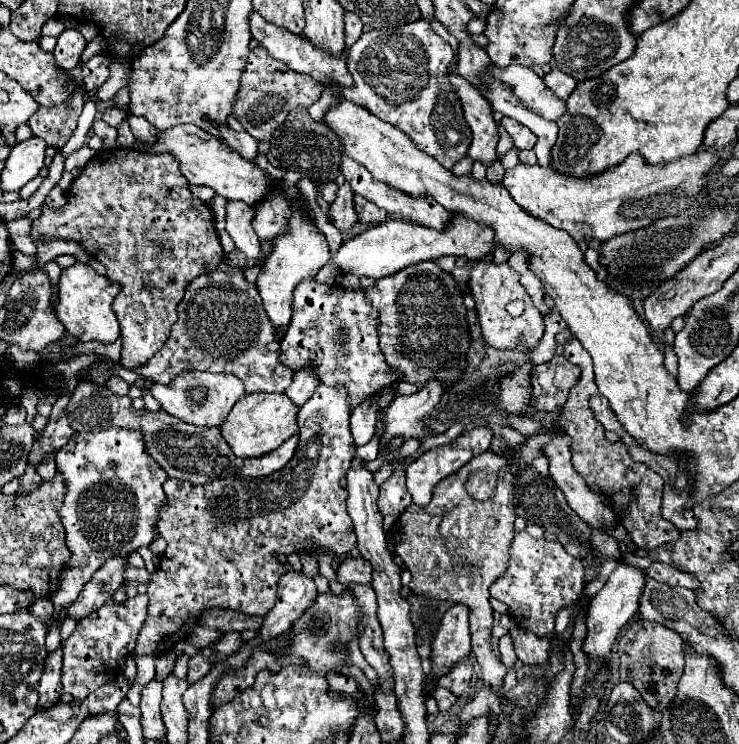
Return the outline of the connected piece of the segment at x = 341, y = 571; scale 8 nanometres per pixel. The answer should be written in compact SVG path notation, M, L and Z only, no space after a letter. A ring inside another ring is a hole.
M345 557L341 565L337 567L337 581L343 585L349 585L349 583L369 585L371 583L371 563L365 561L363 557L359 559Z

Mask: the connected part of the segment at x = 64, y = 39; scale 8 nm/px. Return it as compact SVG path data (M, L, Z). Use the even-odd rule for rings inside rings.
M65 29L57 37L57 47L53 51L53 55L57 59L57 65L65 71L71 71L79 63L85 45L87 45L87 41L77 29Z

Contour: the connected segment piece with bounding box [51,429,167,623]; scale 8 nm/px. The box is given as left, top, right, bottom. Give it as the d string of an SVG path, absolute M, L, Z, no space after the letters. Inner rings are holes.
M127 429L73 433L55 461L67 481L61 523L71 551L71 559L61 573L59 589L51 595L61 623L67 617L65 607L77 599L105 559L131 555L141 545L149 545L155 539L153 527L157 523L157 507L165 501L163 483L167 473L145 451L141 433Z

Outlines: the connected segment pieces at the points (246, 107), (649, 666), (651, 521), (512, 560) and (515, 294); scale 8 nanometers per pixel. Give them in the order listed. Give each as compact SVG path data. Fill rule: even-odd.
M257 47L249 53L241 77L241 87L237 91L237 99L233 105L233 115L243 125L243 129L257 141L269 141L275 123L273 119L285 119L291 109L309 107L319 97L321 97L321 85L313 77L291 71L289 67L285 67L285 63L273 59L263 47Z
M633 621L619 639L619 673L621 681L629 681L641 693L653 711L665 711L671 703L669 697L677 695L681 667L685 667L685 641L675 631L649 621Z
M571 337L565 345L563 345L563 355L565 359L569 359L571 363L577 363L581 367L581 379L579 383L571 389L569 393L569 399L563 407L563 415L561 415L561 425L565 427L565 433L571 437L571 455L573 455L573 467L579 471L579 475L585 479L585 483L589 485L589 489L597 495L601 495L601 499L605 499L605 503L609 503L609 507L613 509L613 513L621 519L623 527L627 529L627 533L631 535L633 543L639 545L641 549L654 549L662 546L665 543L676 541L680 537L680 531L674 527L674 525L663 519L661 515L661 493L663 493L663 479L651 471L645 463L637 463L633 461L633 457L629 455L627 451L627 445L623 441L617 441L617 443L611 443L607 437L605 437L605 429L603 425L595 419L595 413L591 411L589 407L589 401L593 395L597 395L597 385L595 385L595 375L593 375L593 363L591 363L591 357L589 353L581 347L579 339Z
M515 533L511 545L509 545L509 563L505 575L497 579L491 587L491 595L499 601L503 601L509 607L509 615L513 617L515 625L523 631L535 633L537 637L553 635L555 639L555 615L561 607L567 607L575 603L581 597L581 591L585 587L585 569L583 563L575 557L571 557L559 541L547 541L547 539L533 539L529 533Z
M491 261L479 263L471 271L469 287L471 287L471 295L475 299L475 309L479 315L481 329L483 329L483 337L491 347L495 347L495 349L533 349L537 345L537 341L543 335L543 315L533 305L531 297L525 293L525 289L521 287L519 275L515 271L511 271L505 263L503 265L493 265ZM517 299L525 303L525 311L521 317L511 317L505 307ZM521 337L523 337L525 345L519 345Z

